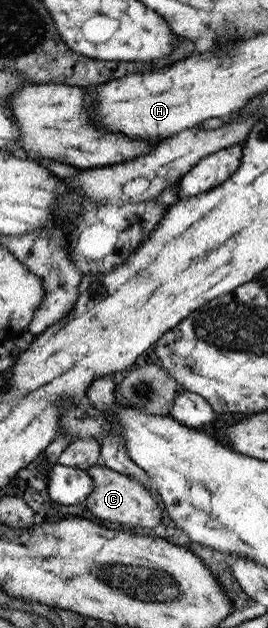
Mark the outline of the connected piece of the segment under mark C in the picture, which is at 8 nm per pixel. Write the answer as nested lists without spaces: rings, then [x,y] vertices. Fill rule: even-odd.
[[[99,462],[85,471],[90,476],[92,490],[87,495],[84,505],[88,506],[88,510],[94,516],[110,522],[120,522],[120,524],[133,528],[148,529],[158,526],[162,508],[154,493],[144,489],[142,483],[138,483],[116,470],[110,470]]]

